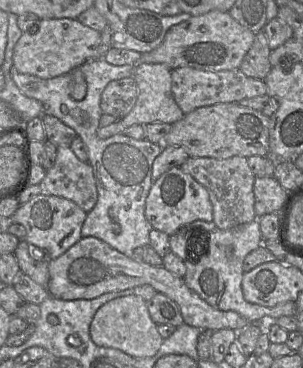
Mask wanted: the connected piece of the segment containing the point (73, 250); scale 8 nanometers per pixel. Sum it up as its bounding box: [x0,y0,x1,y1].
[48,237,252,331]

